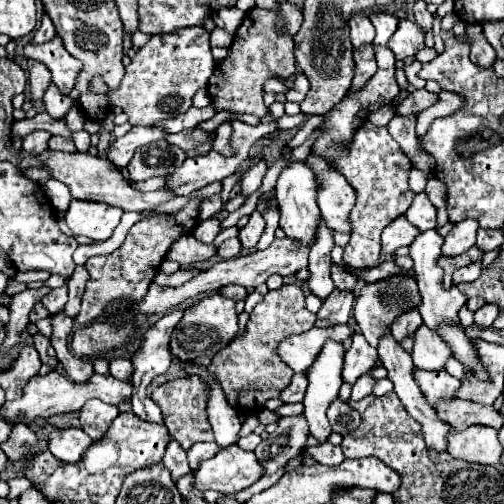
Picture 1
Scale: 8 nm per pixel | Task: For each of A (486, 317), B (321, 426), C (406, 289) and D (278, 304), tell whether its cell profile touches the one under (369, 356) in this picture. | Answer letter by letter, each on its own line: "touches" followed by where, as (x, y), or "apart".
A: apart
B: touches (342, 367)
C: touches (367, 340)
D: apart

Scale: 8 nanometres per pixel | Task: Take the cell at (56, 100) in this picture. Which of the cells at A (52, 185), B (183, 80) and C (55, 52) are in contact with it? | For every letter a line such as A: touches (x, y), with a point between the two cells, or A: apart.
A: apart
B: apart
C: touches (59, 89)

